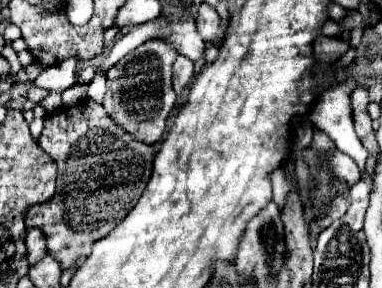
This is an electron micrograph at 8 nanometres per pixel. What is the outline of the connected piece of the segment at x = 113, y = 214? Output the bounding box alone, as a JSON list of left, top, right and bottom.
[25,100,155,270]

